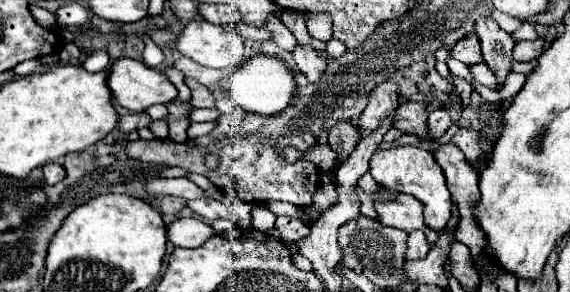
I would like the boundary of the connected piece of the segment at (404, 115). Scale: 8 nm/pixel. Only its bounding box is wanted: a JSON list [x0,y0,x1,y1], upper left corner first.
[395,101,433,141]

